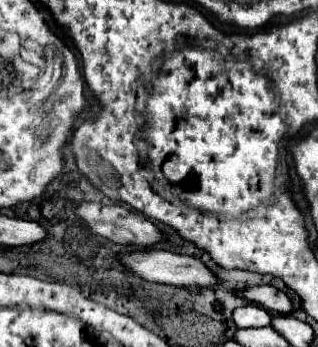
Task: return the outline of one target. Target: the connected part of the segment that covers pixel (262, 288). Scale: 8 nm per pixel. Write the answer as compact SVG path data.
M259 285L259 287L249 287L241 293L241 297L259 303L267 311L275 311L279 315L289 315L293 311L293 301L279 289L271 285Z

